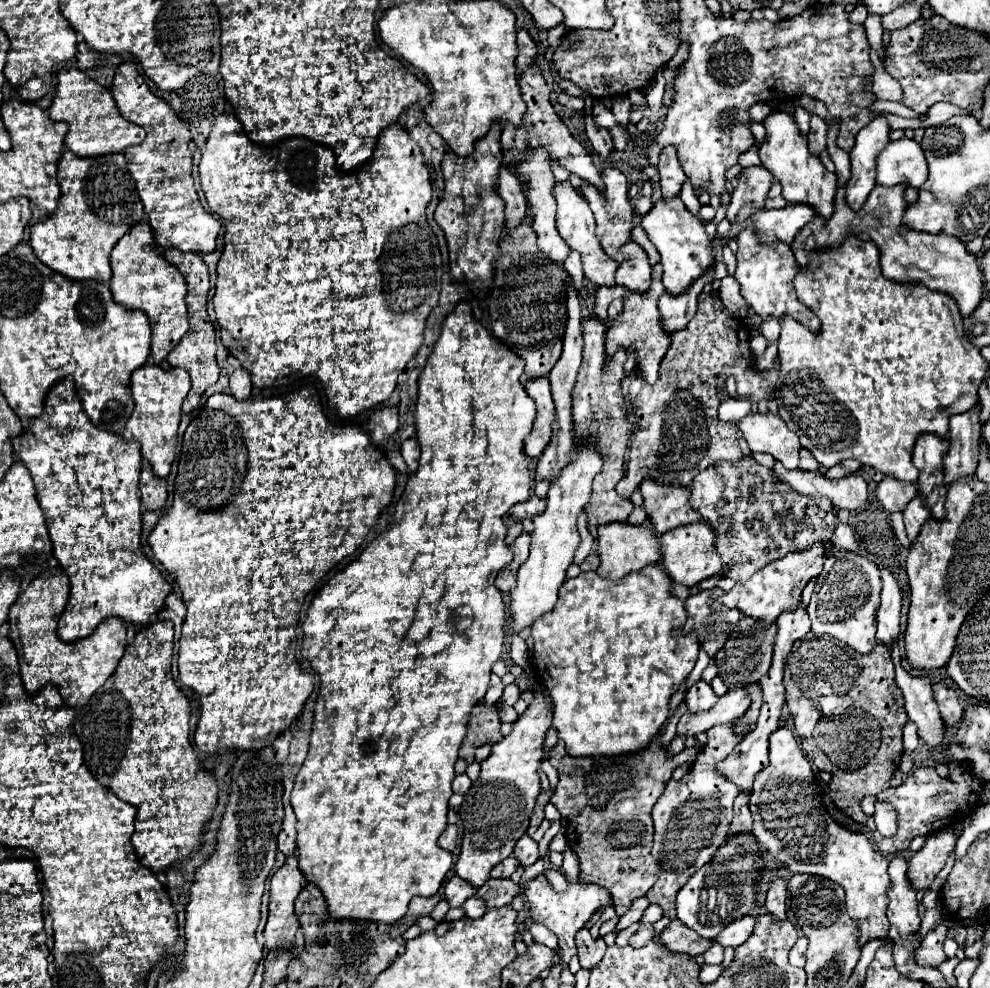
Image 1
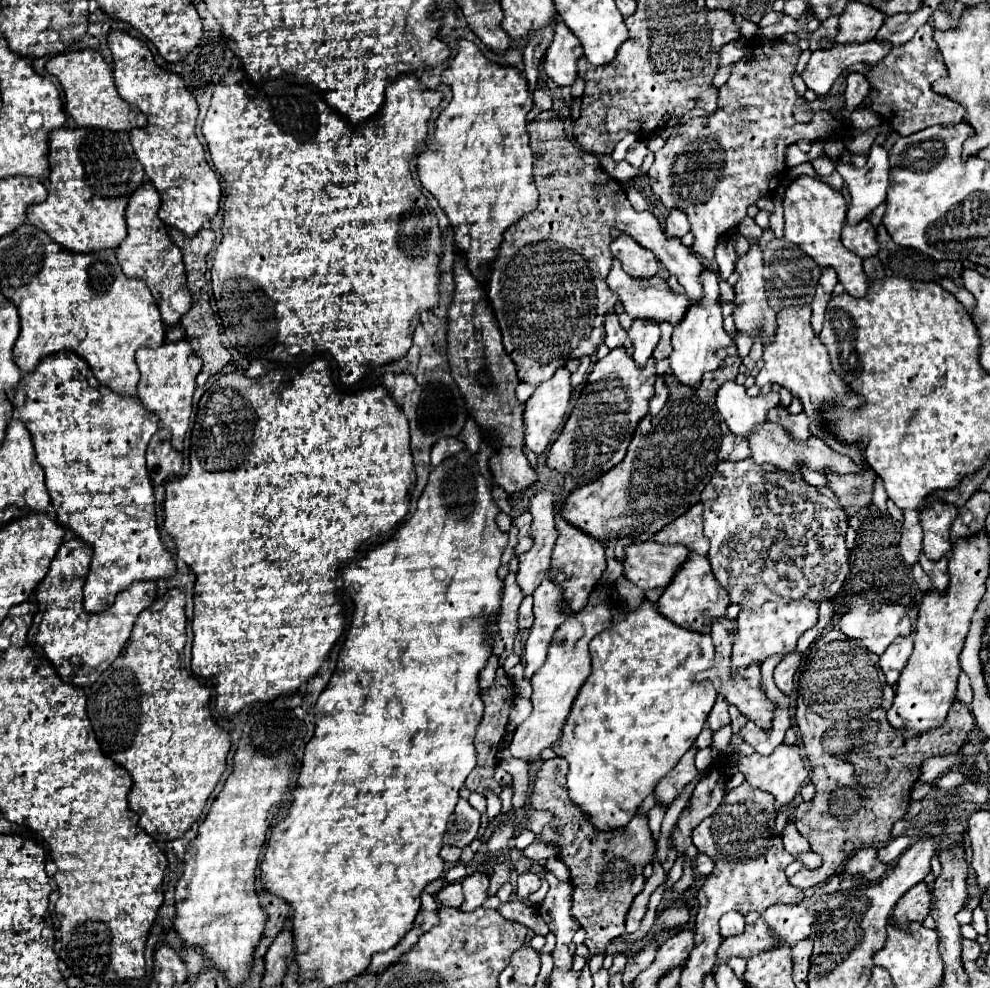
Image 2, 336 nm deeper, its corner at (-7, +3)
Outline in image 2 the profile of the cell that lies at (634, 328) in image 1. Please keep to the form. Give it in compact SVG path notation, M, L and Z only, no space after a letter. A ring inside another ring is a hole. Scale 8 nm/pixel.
M612 349L604 359L596 361L574 411L548 453L548 467L570 473L578 485L584 485L618 465L626 455L638 421L648 415L648 401L654 395L654 381L658 379L654 365L654 357L644 367L634 365L626 349Z

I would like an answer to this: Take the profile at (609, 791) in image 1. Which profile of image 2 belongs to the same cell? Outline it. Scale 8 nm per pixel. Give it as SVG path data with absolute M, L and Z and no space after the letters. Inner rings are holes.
M562 757L548 759L534 783L532 805L536 809L546 809L554 815L550 827L536 841L550 841L560 847L558 857L570 869L570 883L574 885L574 897L570 913L586 931L586 947L590 949L590 957L596 953L604 953L606 943L620 937L624 933L624 921L632 907L634 897L644 887L642 869L652 861L656 853L656 841L648 827L648 817L640 811L632 817L632 821L624 829L598 831L588 815L580 813L578 805L572 805L566 793L566 765Z

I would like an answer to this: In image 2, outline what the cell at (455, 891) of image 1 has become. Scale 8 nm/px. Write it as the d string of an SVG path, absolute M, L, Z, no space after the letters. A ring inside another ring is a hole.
M456 881L456 883L450 883L446 887L442 887L438 891L438 901L442 905L448 905L448 907L460 907L464 903L464 893L462 893L462 883Z

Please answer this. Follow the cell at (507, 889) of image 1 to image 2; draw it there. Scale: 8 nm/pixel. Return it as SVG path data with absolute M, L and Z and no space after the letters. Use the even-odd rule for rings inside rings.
M516 899L516 901L506 901L498 907L498 911L510 919L510 921L516 921L516 923L522 923L526 925L528 929L532 929L536 935L546 935L548 933L548 925L538 917L536 909L530 907L528 903Z

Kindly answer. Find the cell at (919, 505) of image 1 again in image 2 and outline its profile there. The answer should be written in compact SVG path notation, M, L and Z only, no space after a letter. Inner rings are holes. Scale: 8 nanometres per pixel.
M920 553L920 565L922 565L922 569L926 571L926 575L932 579L934 589L942 591L942 589L948 587L948 569L946 569L948 559L946 559L946 557L940 559L940 561L932 561L932 559L928 559L924 553Z

